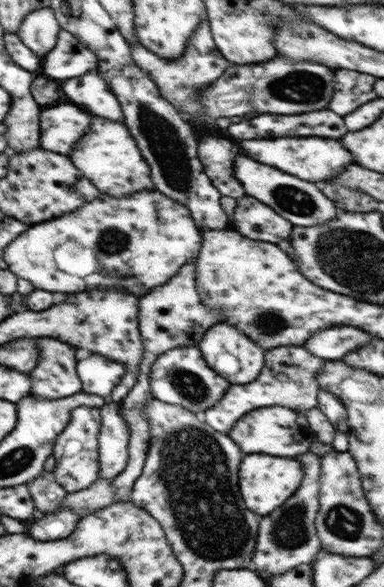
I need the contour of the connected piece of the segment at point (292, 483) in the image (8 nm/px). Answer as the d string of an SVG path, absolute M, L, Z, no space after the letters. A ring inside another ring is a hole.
M246 455L240 463L240 491L246 507L258 515L268 515L280 507L300 485L302 469L296 459L280 459L272 455Z

